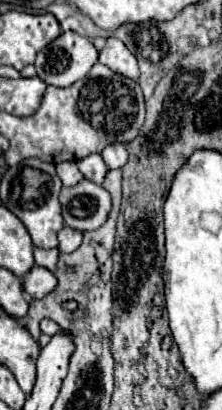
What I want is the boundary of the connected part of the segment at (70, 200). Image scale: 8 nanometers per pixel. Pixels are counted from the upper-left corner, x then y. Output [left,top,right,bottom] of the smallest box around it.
[59,178,111,232]

